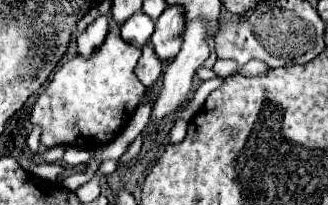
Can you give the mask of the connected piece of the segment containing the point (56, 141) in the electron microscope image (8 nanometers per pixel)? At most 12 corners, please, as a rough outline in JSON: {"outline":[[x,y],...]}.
{"outline":[[109,29],[31,108],[41,144],[93,150],[127,126],[147,92],[141,50]]}

